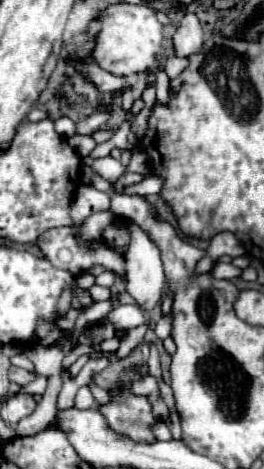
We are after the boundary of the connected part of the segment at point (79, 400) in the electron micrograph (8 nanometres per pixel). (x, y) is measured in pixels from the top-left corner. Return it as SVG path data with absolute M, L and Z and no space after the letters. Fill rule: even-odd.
M83 386L82 388L79 389L75 397L74 406L79 410L97 408L97 404L88 386Z

